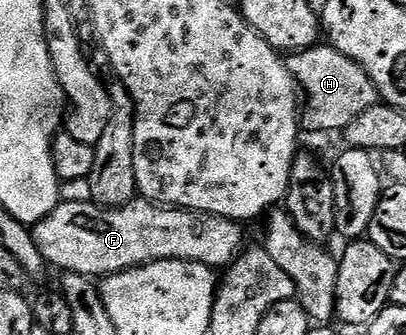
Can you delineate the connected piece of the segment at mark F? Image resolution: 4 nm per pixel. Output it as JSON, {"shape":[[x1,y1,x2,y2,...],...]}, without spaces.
{"shape":[[134,200,125,206,105,209,93,202,71,204,60,201,44,220,32,227,35,244,50,267,58,266,58,271,85,274,94,280,104,279,110,274,122,274,124,270,134,270,137,266,146,266,163,260,198,262,210,268,228,268,242,257,246,249,245,230,246,227,242,223,232,222,230,218,166,208,157,205,156,202,144,200]]}

